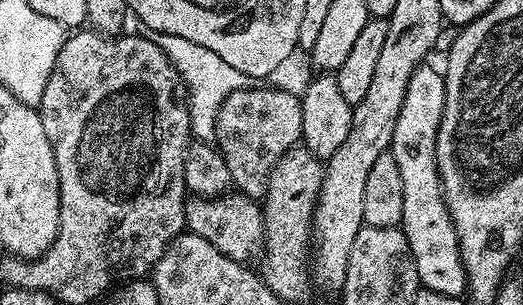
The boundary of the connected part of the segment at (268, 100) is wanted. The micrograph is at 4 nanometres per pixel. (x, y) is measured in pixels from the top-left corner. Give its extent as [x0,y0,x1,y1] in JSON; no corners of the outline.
[216,84,302,200]

